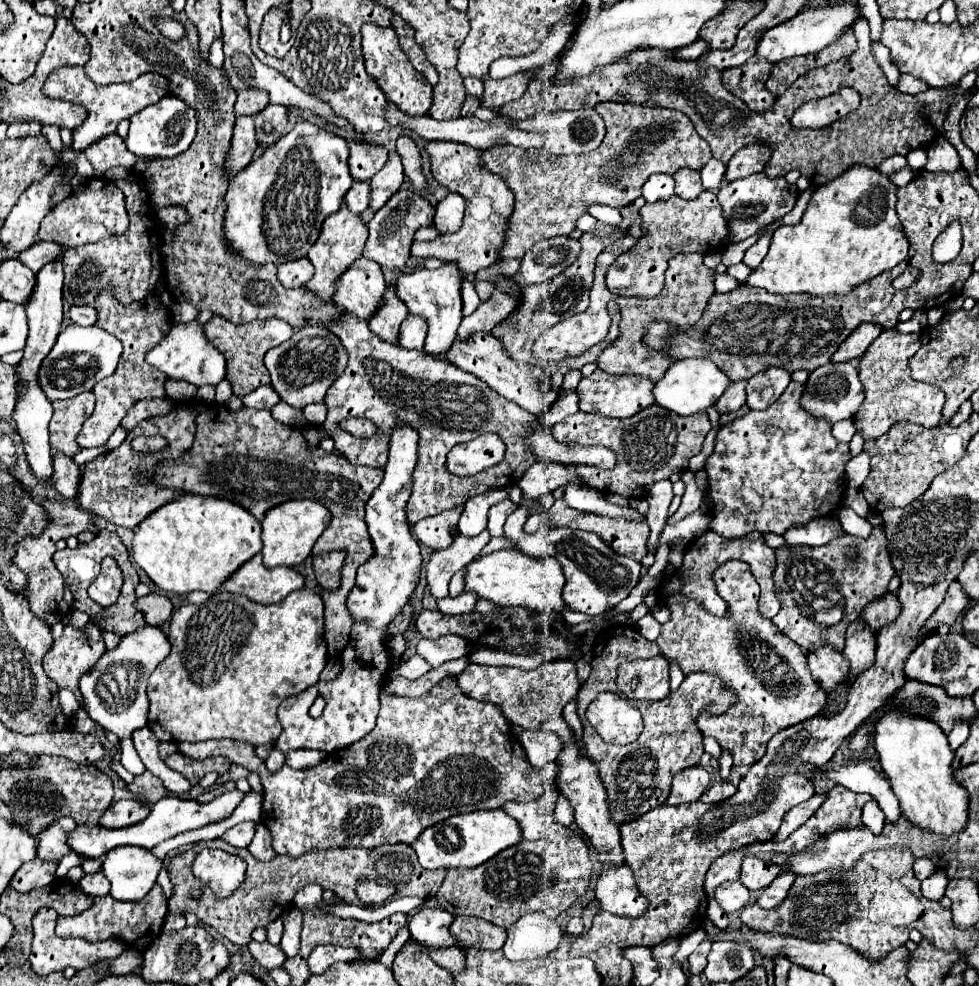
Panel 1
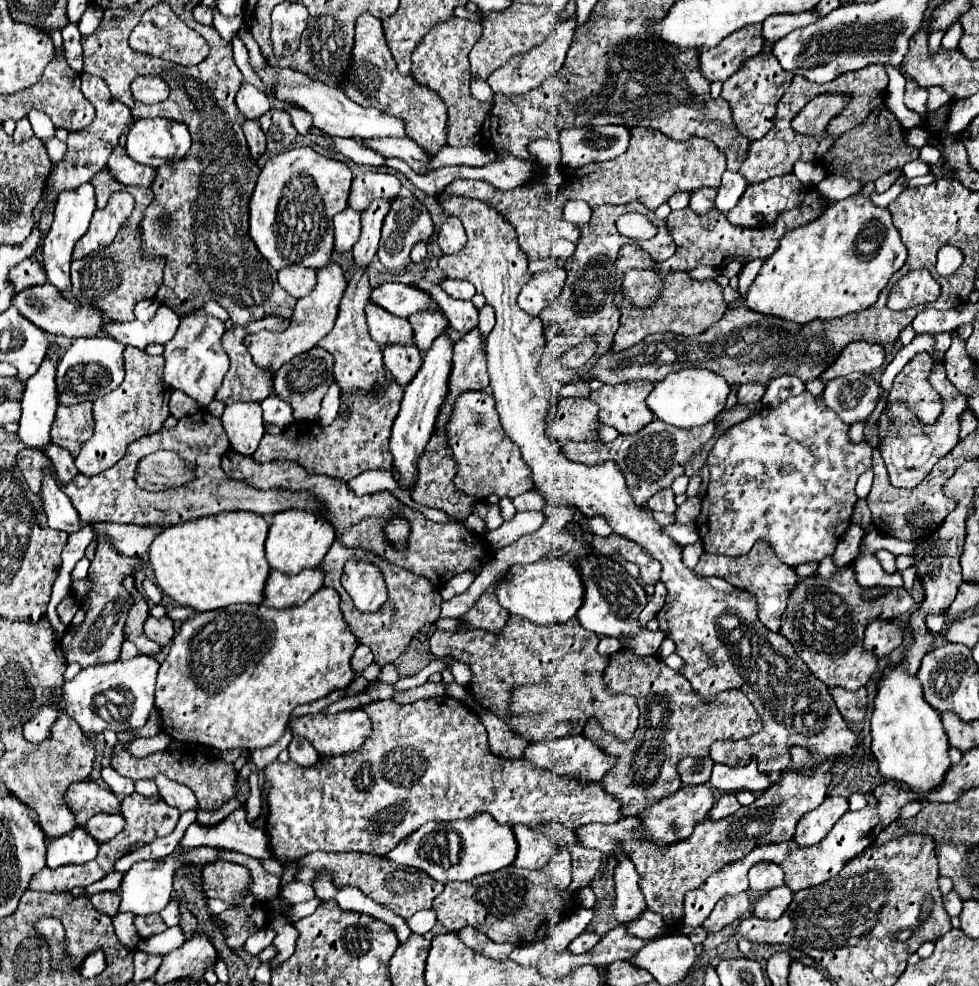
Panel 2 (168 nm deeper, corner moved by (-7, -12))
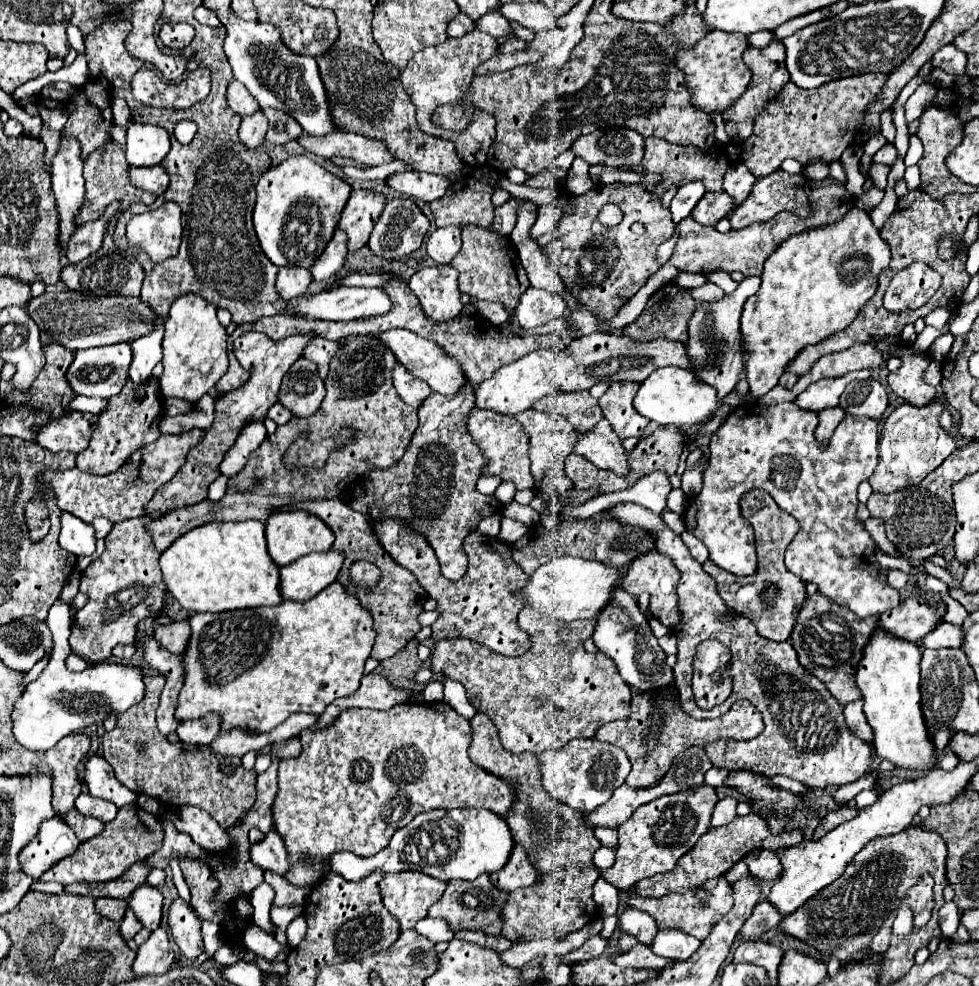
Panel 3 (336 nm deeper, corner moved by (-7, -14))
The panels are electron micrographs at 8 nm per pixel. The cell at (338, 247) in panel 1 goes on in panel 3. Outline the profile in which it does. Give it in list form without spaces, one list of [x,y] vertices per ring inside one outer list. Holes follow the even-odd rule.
[[[257,331],[243,333],[241,337],[235,339],[233,353],[235,353],[237,361],[249,369],[251,377],[243,387],[239,387],[237,391],[231,391],[231,395],[225,395],[223,399],[215,401],[215,421],[207,429],[203,443],[199,447],[191,449],[191,453],[187,455],[187,463],[181,467],[181,471],[171,481],[167,481],[163,487],[159,487],[159,491],[147,505],[149,517],[157,519],[157,517],[163,517],[167,511],[207,499],[209,483],[213,483],[219,477],[219,463],[223,461],[227,447],[231,447],[231,443],[235,441],[235,435],[239,435],[239,427],[243,427],[243,419],[263,419],[265,417],[267,407],[271,407],[277,401],[277,393],[279,393],[283,375],[303,355],[303,349],[313,339],[315,339],[315,335],[303,333],[303,335],[293,335],[287,339],[273,341],[265,333],[257,333]]]

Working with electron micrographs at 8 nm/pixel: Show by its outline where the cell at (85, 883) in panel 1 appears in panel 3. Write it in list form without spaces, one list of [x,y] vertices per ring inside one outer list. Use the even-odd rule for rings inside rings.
[[[99,897],[99,899],[95,899],[95,911],[107,919],[121,921],[125,911],[127,911],[127,901],[113,899],[113,897]]]

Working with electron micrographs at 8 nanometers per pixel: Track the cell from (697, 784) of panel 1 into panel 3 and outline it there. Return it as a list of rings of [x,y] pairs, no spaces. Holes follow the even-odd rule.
[[[699,785],[675,795],[663,795],[647,805],[641,805],[631,819],[619,827],[619,849],[615,865],[607,871],[607,881],[617,889],[629,889],[639,879],[671,871],[677,859],[685,855],[699,837],[709,829],[711,811],[717,803],[717,793],[709,785]]]

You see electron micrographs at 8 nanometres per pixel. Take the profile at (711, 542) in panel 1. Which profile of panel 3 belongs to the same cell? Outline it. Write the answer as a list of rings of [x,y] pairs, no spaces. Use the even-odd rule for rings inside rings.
[[[751,491],[741,499],[741,513],[753,525],[757,541],[757,571],[749,577],[735,577],[729,571],[723,571],[711,561],[703,563],[703,569],[715,579],[719,595],[723,601],[737,613],[747,615],[755,625],[759,635],[771,641],[787,641],[791,627],[795,623],[795,611],[803,605],[805,583],[787,571],[783,563],[783,551],[797,531],[797,523],[791,515],[781,511],[765,491]]]

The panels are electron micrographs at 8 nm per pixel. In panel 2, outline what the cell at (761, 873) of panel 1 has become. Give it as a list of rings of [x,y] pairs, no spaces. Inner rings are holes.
[[[757,863],[749,869],[749,887],[755,893],[767,893],[783,885],[783,869],[775,863]]]

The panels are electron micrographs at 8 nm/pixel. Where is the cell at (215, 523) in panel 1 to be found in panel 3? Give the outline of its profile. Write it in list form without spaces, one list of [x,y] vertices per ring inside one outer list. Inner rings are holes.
[[[261,521],[205,523],[175,539],[159,557],[167,591],[187,611],[221,613],[279,605],[279,567],[265,547],[265,525]]]

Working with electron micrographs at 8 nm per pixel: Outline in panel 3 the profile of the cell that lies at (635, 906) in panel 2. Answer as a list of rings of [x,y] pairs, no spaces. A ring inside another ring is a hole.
[[[625,907],[625,911],[619,913],[619,927],[621,931],[635,935],[645,945],[651,945],[651,939],[657,933],[655,919],[651,919],[651,915],[635,907]]]

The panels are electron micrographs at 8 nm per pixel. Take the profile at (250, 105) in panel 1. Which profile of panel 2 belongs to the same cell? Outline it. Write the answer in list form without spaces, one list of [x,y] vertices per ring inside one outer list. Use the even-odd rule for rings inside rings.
[[[243,81],[237,97],[235,97],[237,109],[245,115],[245,119],[259,119],[263,113],[267,113],[267,109],[271,109],[269,99],[251,83]]]

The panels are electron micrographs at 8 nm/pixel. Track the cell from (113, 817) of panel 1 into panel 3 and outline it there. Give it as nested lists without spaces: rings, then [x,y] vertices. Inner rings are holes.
[[[75,809],[67,813],[65,821],[75,831],[75,835],[79,837],[79,841],[87,841],[87,839],[91,839],[95,835],[101,835],[105,831],[105,823],[103,821],[99,821],[95,817],[85,817],[85,815],[81,815]]]

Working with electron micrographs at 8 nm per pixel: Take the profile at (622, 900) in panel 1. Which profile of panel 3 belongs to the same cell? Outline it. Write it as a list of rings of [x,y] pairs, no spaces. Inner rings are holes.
[[[659,929],[659,933],[653,937],[651,949],[655,951],[655,955],[663,955],[673,961],[685,961],[697,951],[699,945],[699,939],[679,929]]]

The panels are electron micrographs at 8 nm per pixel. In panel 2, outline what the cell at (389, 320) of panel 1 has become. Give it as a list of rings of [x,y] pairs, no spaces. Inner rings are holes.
[[[387,345],[383,349],[383,363],[387,371],[395,377],[401,387],[407,387],[407,381],[415,377],[419,365],[423,365],[423,357],[417,347],[401,347],[401,345]]]

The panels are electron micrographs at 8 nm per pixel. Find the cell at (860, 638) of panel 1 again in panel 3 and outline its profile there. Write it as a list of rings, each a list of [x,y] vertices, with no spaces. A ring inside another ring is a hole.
[[[909,597],[899,607],[885,611],[879,627],[897,639],[917,643],[939,623],[939,617],[941,611],[929,607],[921,597]]]

